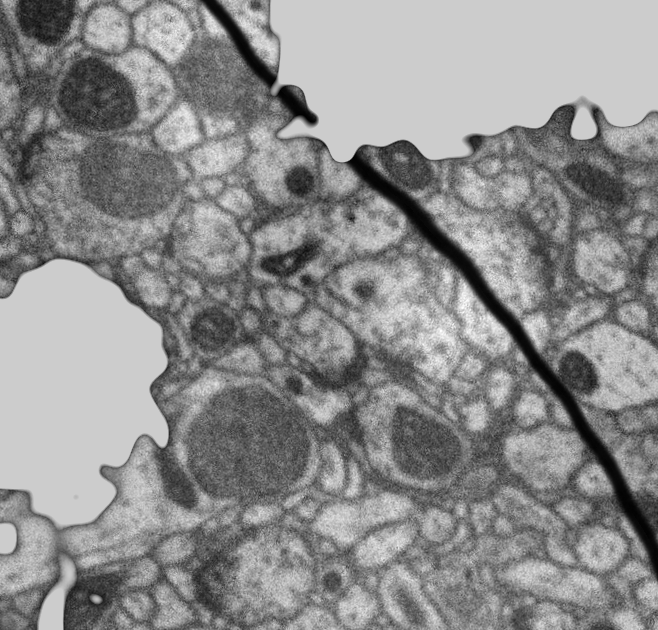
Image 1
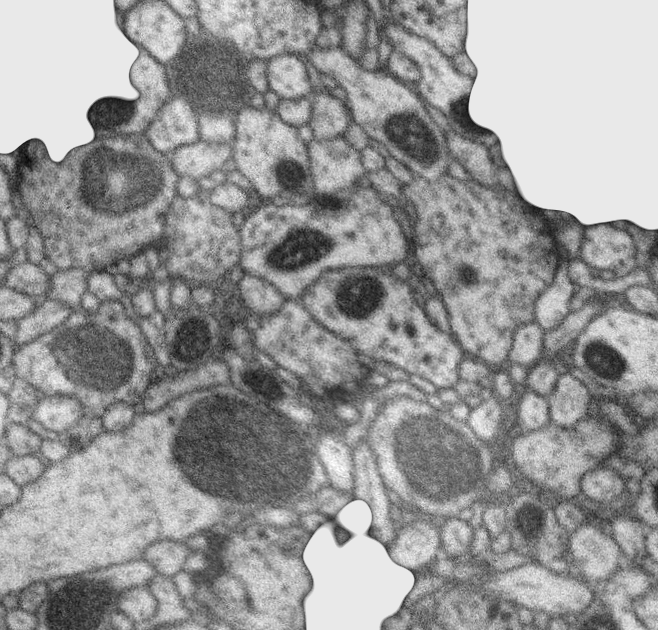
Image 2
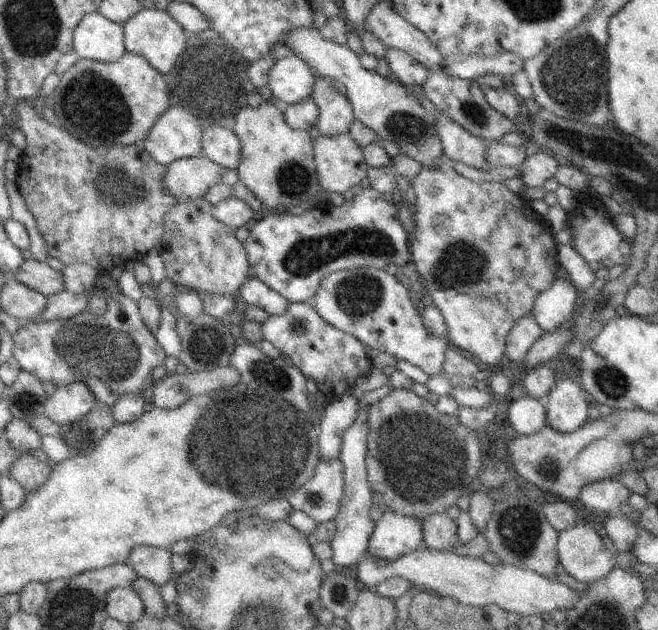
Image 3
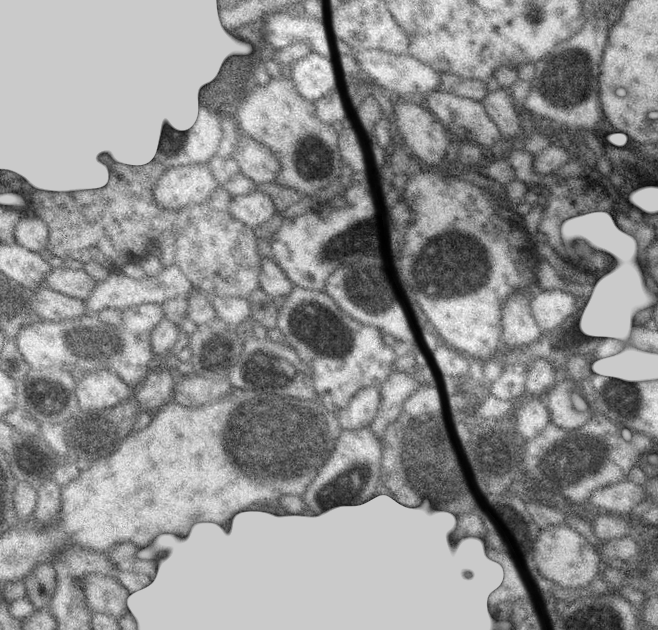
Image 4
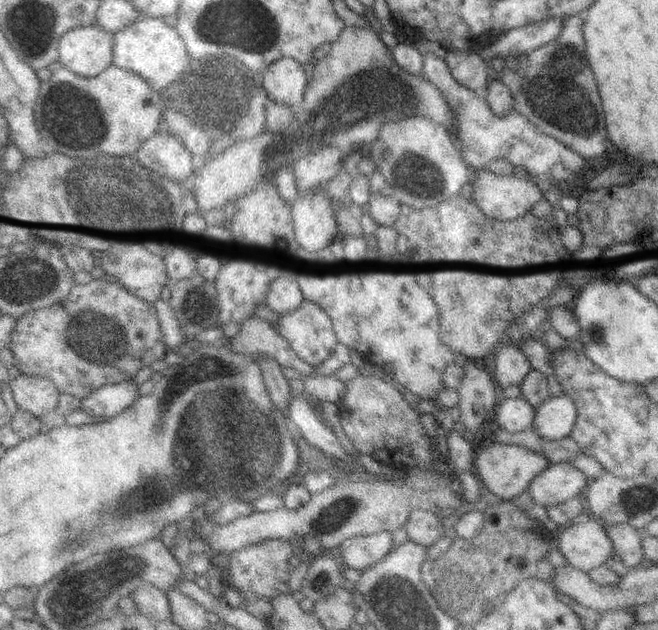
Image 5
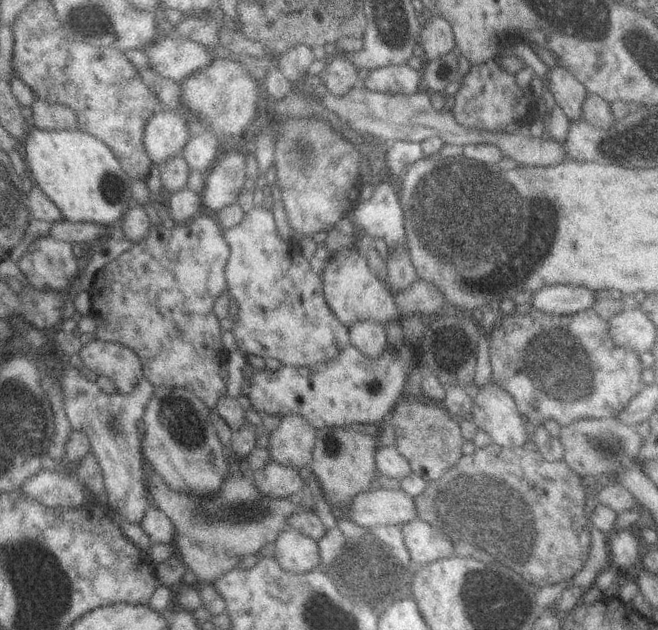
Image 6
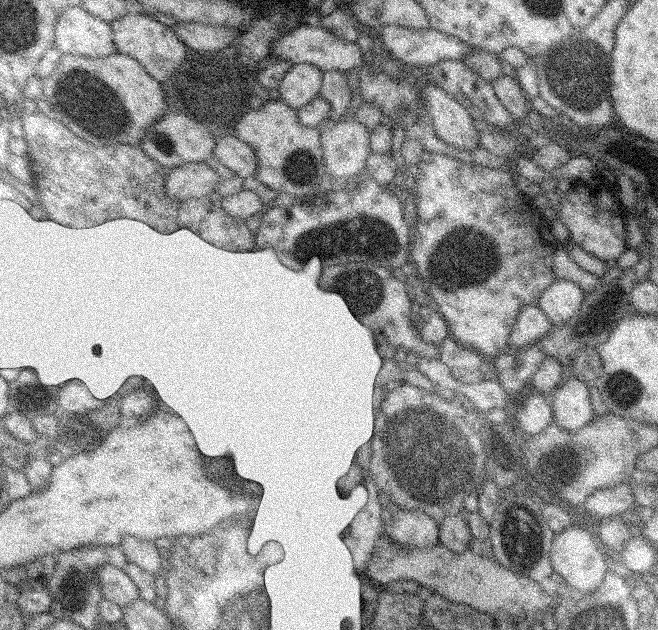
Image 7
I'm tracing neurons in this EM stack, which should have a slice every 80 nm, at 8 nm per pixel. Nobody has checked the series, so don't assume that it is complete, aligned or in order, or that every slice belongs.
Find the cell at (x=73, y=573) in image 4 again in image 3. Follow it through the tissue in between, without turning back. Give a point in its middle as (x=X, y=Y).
(x=73, y=615)

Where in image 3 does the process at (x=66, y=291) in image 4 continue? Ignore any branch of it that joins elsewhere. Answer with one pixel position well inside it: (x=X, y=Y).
(x=37, y=275)

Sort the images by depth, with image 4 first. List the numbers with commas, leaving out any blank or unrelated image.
4, 7, 3, 2, 1, 6, 5

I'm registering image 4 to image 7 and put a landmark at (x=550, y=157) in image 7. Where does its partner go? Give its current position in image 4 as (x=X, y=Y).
(x=535, y=166)

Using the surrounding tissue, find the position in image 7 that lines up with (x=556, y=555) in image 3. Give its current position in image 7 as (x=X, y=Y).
(x=552, y=561)

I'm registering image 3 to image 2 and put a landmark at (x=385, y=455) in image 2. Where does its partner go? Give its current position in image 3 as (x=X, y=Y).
(x=369, y=446)

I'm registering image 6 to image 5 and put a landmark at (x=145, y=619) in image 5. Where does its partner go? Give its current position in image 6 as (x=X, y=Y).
(x=601, y=96)

